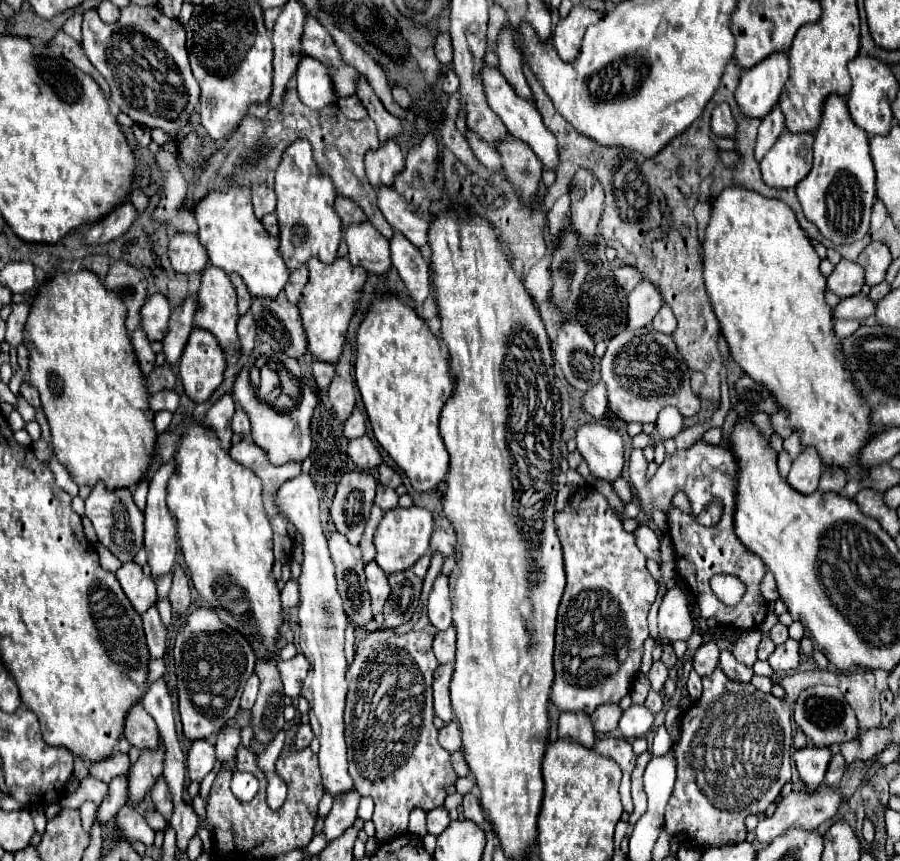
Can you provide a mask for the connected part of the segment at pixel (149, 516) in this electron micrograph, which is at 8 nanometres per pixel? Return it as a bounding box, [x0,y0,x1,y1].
[145,460,177,578]

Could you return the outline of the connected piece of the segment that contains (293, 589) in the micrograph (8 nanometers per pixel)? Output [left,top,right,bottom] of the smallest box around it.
[281,578,299,610]

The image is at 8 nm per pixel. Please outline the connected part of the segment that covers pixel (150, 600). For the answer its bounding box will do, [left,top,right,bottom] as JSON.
[115,562,157,614]

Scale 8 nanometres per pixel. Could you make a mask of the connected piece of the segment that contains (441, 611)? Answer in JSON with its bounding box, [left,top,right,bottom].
[429,576,453,630]

